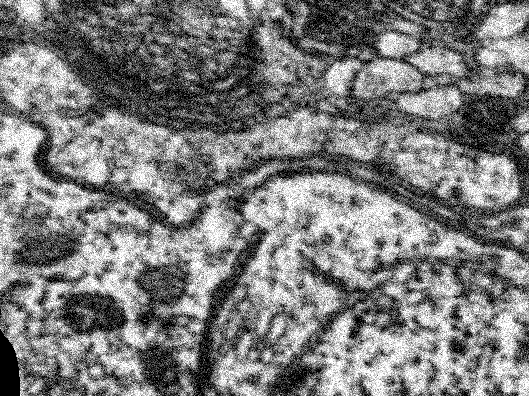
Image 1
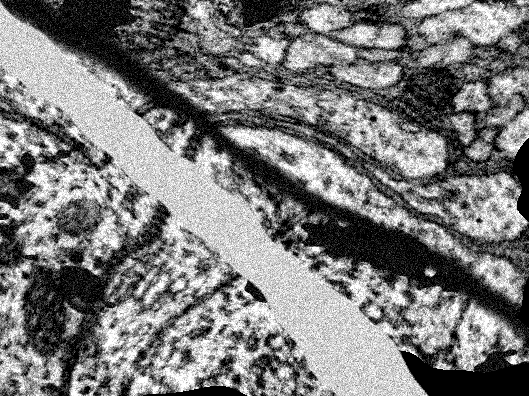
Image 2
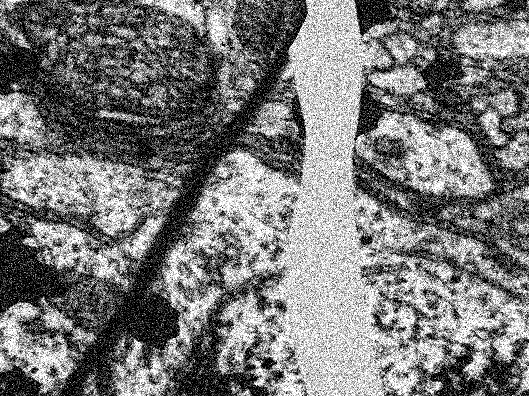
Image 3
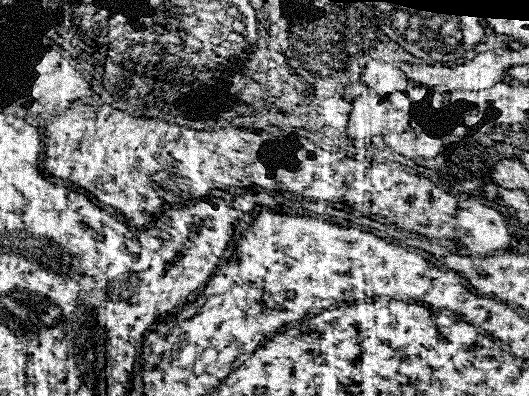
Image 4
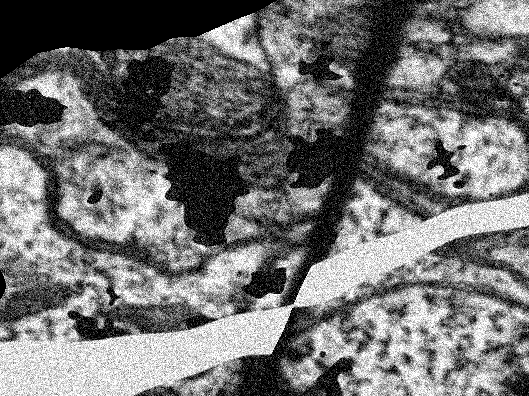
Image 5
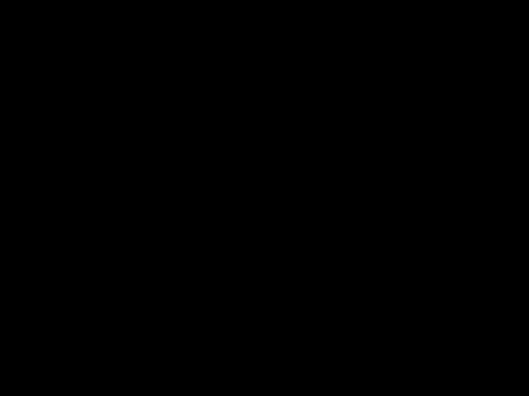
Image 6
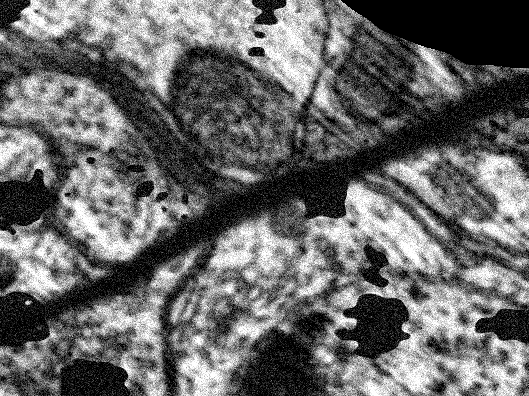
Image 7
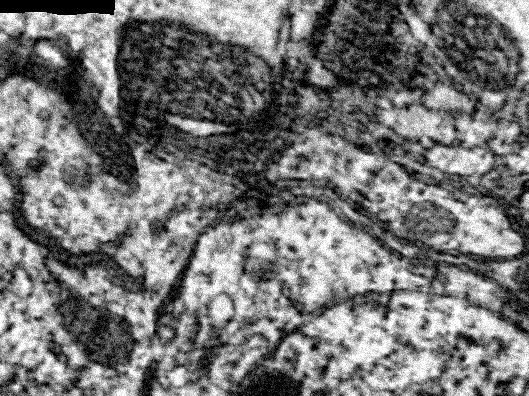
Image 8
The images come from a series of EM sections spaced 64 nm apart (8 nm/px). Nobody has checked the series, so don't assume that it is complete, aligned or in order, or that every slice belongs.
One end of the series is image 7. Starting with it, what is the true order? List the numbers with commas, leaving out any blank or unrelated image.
7, 8, 3, 5, 1, 2, 4

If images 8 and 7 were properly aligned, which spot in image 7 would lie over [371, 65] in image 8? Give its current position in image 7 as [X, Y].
[389, 105]

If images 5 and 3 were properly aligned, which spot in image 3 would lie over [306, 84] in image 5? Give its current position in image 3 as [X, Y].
[228, 43]

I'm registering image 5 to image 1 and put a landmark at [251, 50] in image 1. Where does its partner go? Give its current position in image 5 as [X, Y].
[266, 88]

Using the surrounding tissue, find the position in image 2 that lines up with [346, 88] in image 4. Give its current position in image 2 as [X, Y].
[276, 26]

